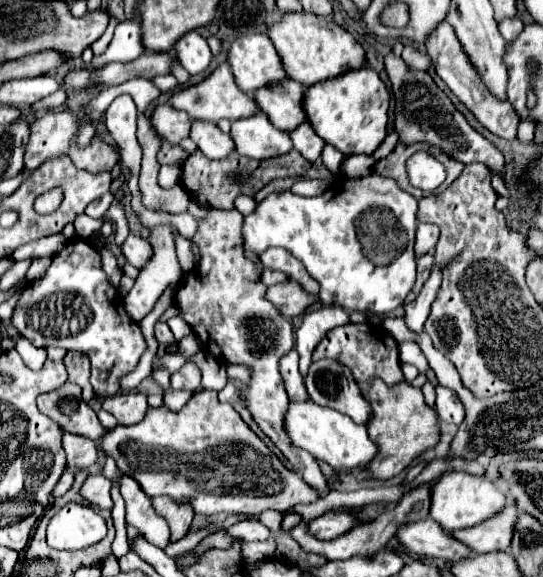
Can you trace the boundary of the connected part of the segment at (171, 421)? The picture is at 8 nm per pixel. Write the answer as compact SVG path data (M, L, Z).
M199 390L193 398L179 410L173 412L165 404L147 410L145 418L133 426L115 426L101 440L101 448L111 456L119 470L139 482L141 490L149 498L169 496L177 504L191 504L195 514L245 514L259 516L265 510L283 512L295 504L309 504L317 500L317 494L291 470L287 470L279 458L249 430L235 408L217 400L217 392Z

